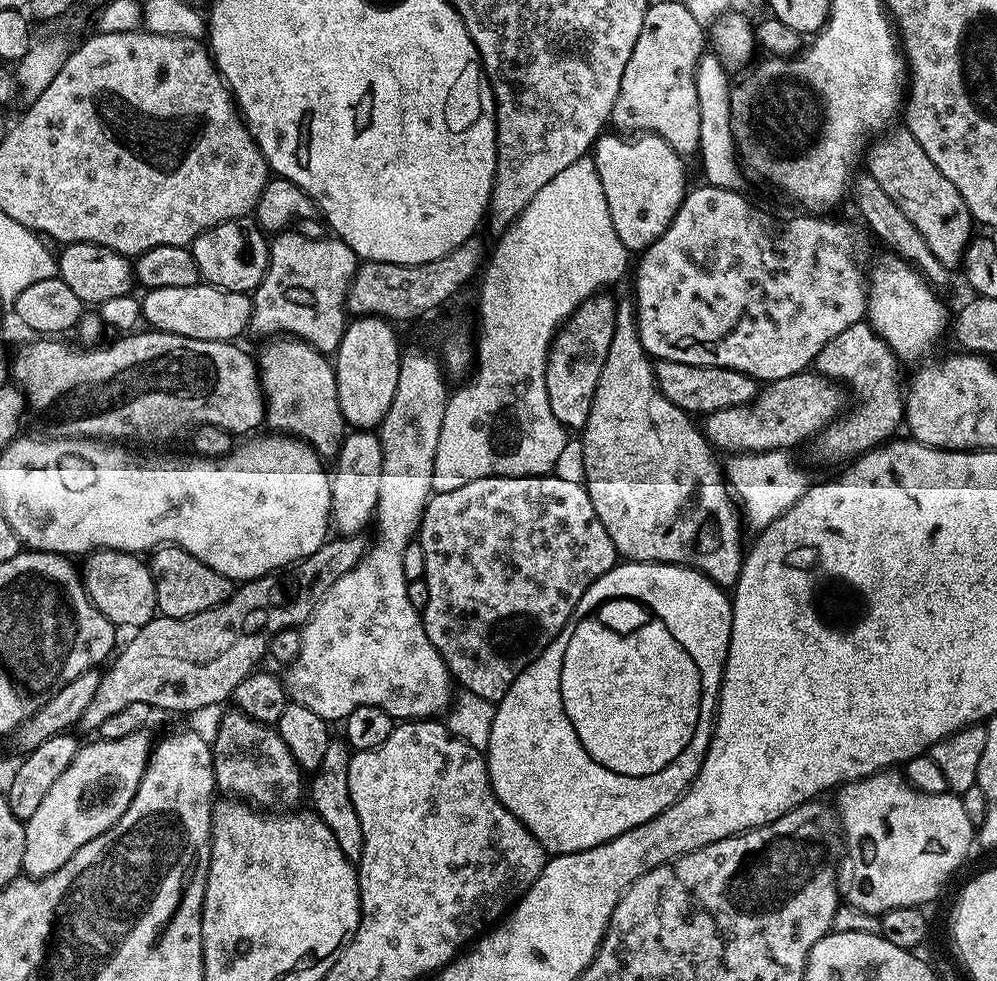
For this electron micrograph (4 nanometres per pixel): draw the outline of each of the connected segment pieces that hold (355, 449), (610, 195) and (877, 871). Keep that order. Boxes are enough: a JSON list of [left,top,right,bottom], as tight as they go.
[[331,430,382,537],[594,134,689,254],[834,772,974,918]]

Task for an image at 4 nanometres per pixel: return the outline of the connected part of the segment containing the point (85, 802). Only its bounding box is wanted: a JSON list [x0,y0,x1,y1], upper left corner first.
[23,730,150,880]

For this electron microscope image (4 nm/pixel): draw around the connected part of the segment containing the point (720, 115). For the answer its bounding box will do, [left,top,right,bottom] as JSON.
[696,50,741,188]

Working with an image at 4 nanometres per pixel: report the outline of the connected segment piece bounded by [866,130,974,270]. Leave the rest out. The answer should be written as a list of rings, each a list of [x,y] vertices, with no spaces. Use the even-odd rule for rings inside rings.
[[[901,130],[893,136],[883,136],[879,137],[881,140],[877,144],[875,141],[867,149],[867,175],[874,177],[878,186],[882,186],[882,190],[894,198],[894,206],[898,206],[902,214],[914,222],[934,258],[938,258],[945,268],[955,269],[955,264],[957,267],[963,261],[974,236],[974,221],[962,194],[958,194],[954,182],[950,182],[950,178],[946,178],[946,174],[942,174],[934,162],[930,162],[926,150],[918,146],[918,138],[914,138],[912,132]]]

